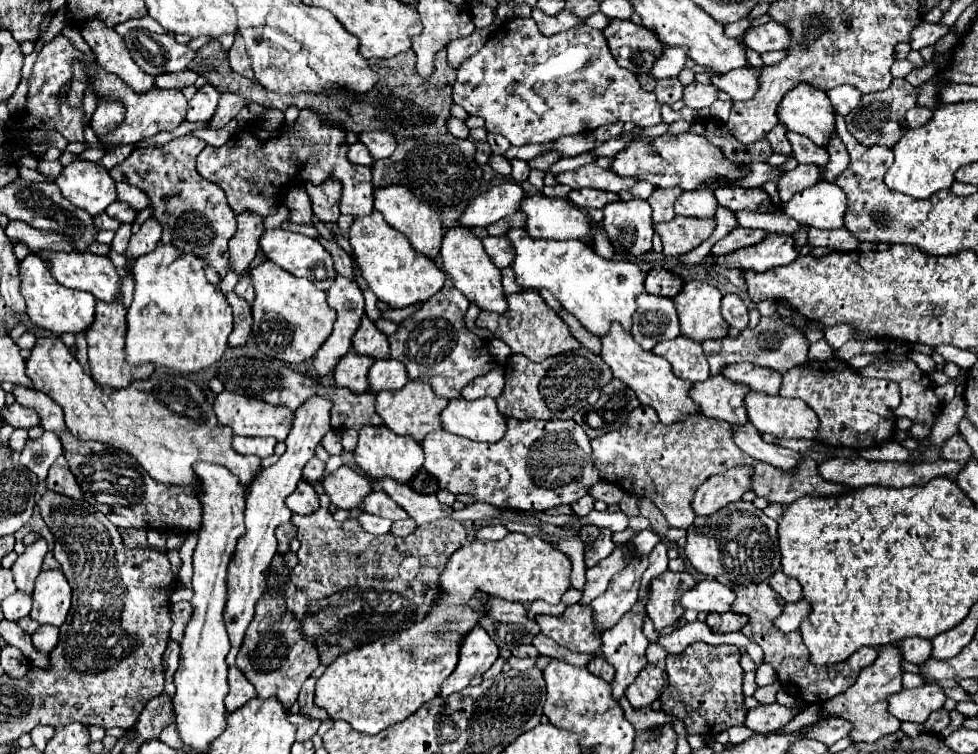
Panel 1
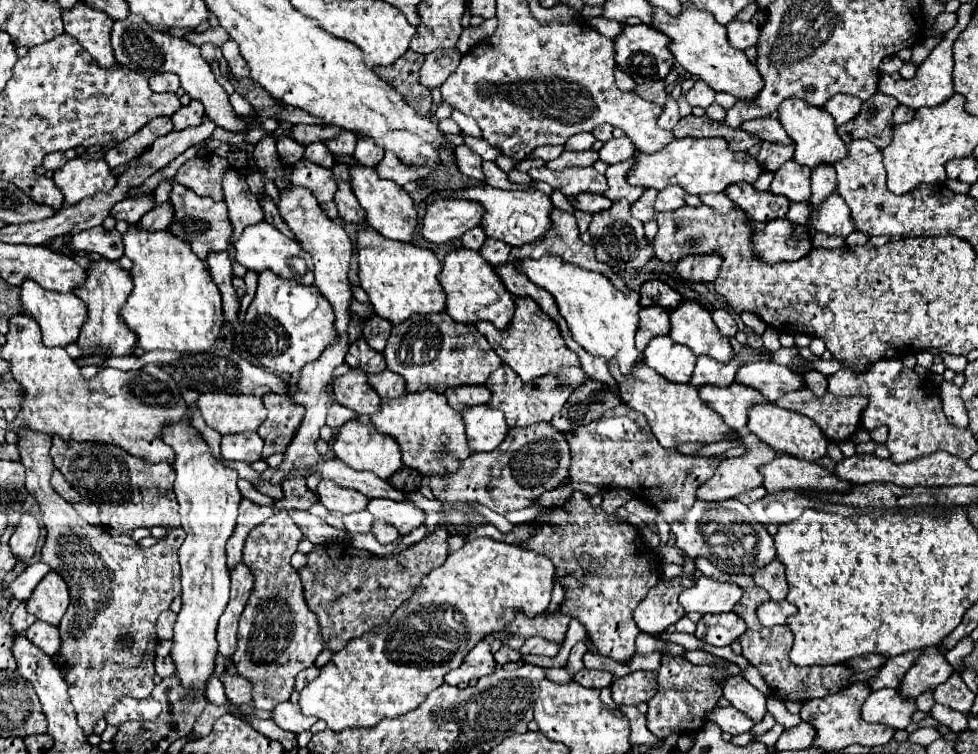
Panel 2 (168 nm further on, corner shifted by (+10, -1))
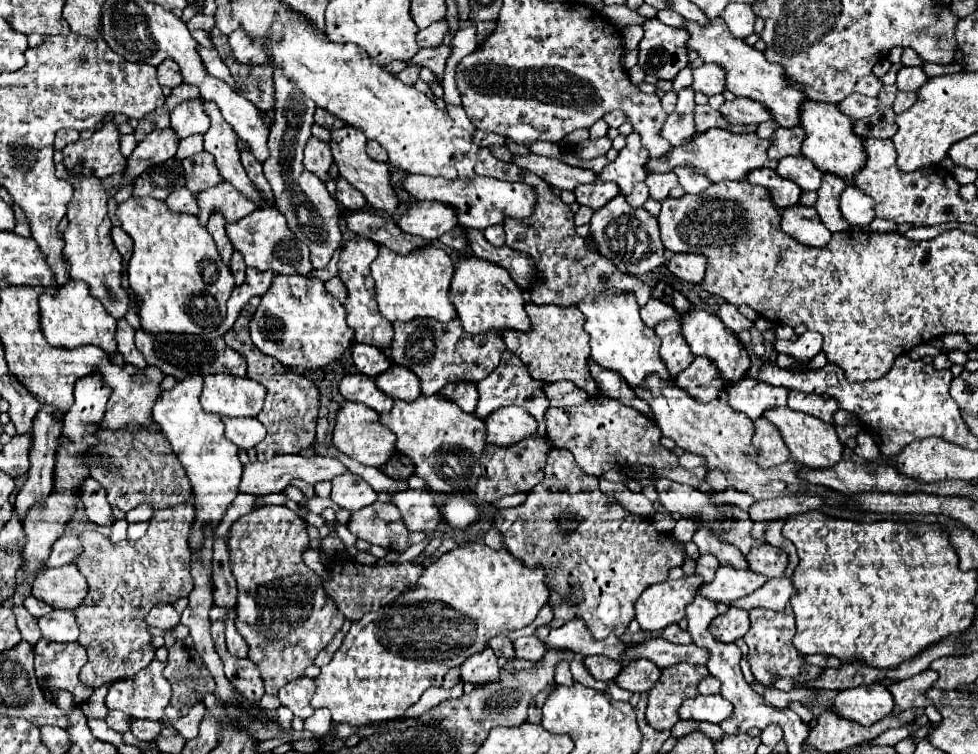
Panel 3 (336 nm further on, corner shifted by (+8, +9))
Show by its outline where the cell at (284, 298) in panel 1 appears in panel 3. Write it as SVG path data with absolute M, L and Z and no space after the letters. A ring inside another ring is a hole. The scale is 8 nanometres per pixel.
M273 275L273 283L265 295L261 295L261 303L249 323L251 341L257 349L269 357L275 357L285 367L303 367L303 369L317 369L333 363L341 357L341 353L351 345L353 333L345 321L345 307L327 293L325 285L317 277L307 275Z

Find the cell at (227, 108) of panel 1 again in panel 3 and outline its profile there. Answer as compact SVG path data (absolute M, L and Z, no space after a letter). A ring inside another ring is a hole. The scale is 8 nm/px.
M167 127L167 129L159 129L159 131L151 131L137 147L135 151L129 155L127 159L127 167L121 185L133 185L135 179L147 171L151 165L163 163L173 159L173 155L177 153L179 147L179 137L175 137L177 133Z

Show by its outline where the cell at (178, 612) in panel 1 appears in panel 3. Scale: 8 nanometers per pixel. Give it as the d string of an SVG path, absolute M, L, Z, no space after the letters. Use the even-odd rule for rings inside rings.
M159 603L155 605L155 609L151 609L151 613L147 615L147 625L151 627L159 627L159 629L171 629L179 623L181 615L175 611L173 605L169 603Z

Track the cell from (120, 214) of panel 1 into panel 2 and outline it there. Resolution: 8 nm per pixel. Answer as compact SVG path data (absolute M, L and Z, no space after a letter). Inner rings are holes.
M147 193L147 195L127 197L127 199L119 201L119 203L115 203L115 207L111 209L111 215L115 219L127 221L129 225L135 225L153 207L155 207L155 193Z

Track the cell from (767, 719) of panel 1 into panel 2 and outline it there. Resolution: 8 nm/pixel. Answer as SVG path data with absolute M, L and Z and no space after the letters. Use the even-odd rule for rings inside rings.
M715 707L713 711L709 711L707 721L717 723L721 727L721 731L727 731L731 735L739 735L749 731L755 723L751 719L747 719L743 713L735 711L735 707Z

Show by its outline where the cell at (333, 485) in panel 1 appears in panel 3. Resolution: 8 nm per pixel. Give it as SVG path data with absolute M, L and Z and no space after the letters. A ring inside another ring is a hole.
M343 473L339 477L333 477L331 483L333 483L331 499L349 511L363 509L375 503L379 497L363 477L353 475L353 473Z

